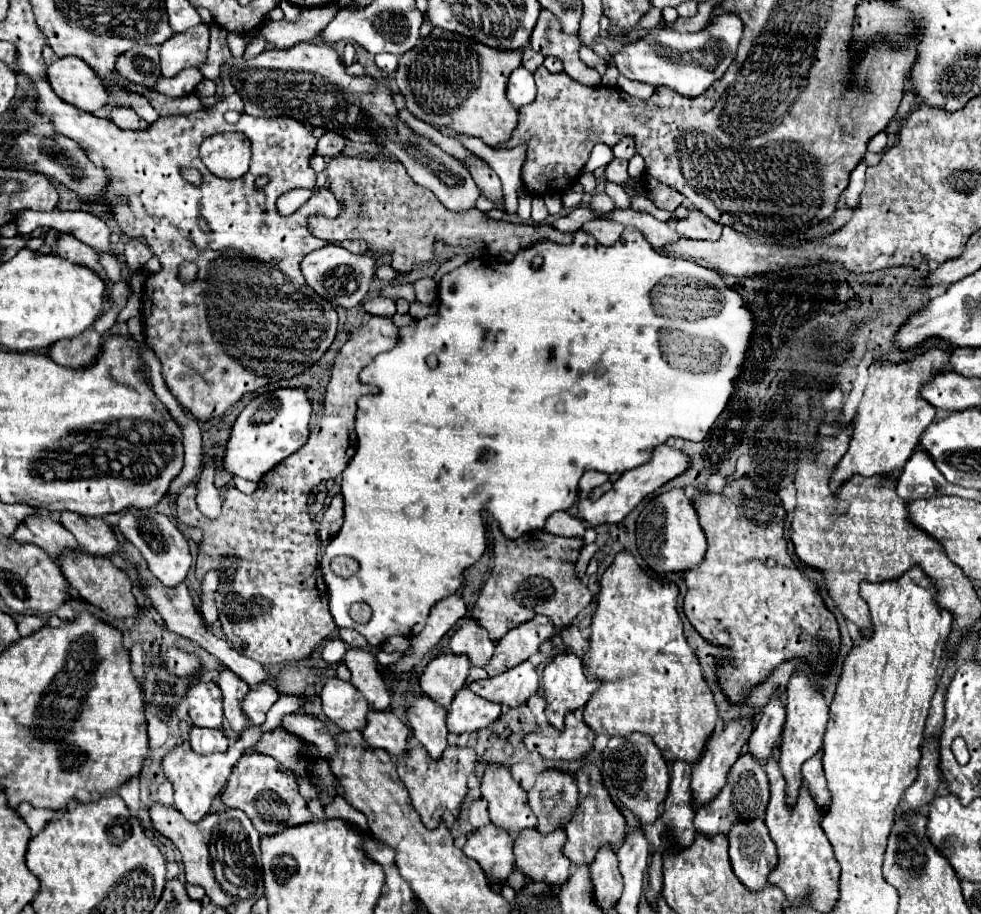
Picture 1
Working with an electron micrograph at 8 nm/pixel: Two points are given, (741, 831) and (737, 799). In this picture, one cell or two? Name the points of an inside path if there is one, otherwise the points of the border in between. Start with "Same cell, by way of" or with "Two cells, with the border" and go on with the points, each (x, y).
Two cells, with the border (727, 837), (730, 835), (732, 826), (736, 822), (750, 821), (755, 819), (762, 819), (764, 821)

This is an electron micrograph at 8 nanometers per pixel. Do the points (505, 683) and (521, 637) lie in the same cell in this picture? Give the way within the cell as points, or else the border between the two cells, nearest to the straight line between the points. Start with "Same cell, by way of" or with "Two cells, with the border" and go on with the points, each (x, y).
Two cells, with the border (467, 687), (478, 680), (487, 680), (488, 678), (499, 676), (506, 670), (515, 668), (522, 664), (522, 662), (529, 660)

